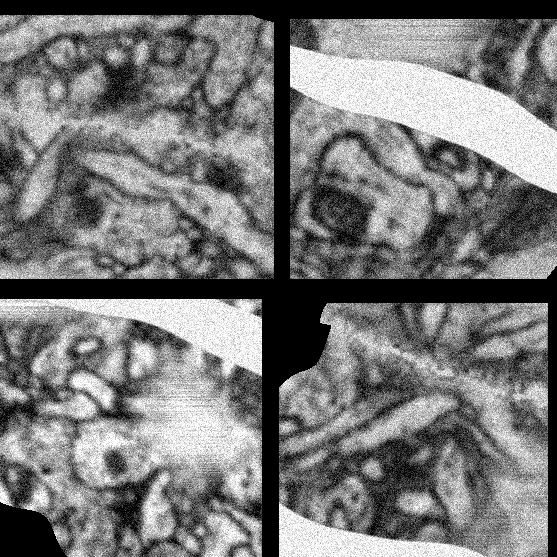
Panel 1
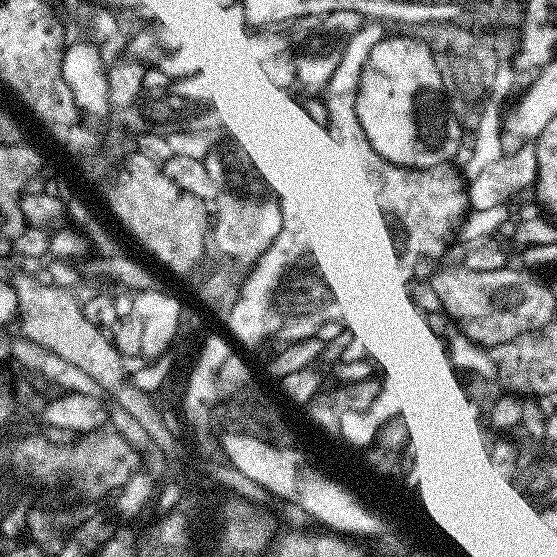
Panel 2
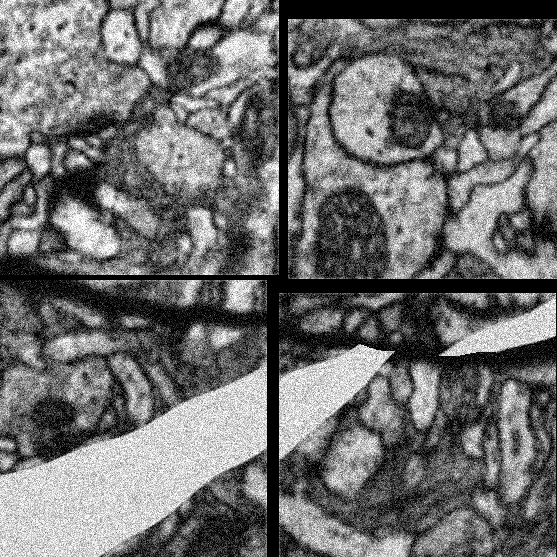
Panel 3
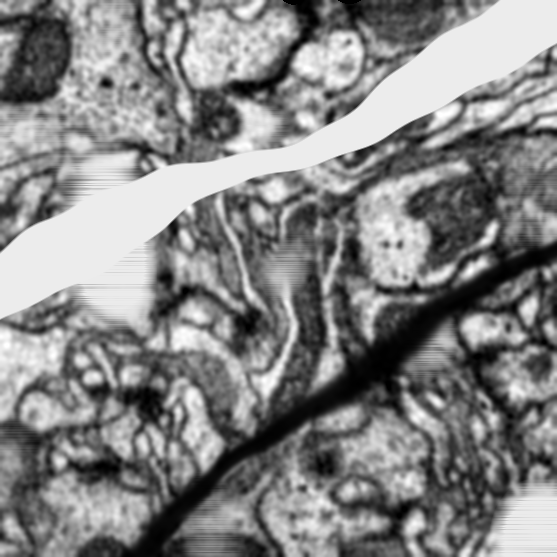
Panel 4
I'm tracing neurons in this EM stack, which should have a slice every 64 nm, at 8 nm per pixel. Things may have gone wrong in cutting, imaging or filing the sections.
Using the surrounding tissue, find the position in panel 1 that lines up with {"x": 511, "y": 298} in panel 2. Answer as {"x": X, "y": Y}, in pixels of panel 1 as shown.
{"x": 114, "y": 465}

